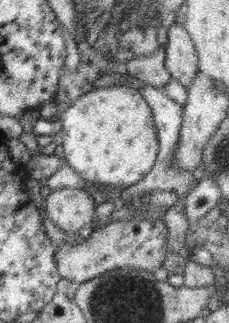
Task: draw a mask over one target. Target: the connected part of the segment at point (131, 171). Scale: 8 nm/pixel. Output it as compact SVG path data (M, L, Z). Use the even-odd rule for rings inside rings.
M106 87L106 89L92 89L84 96L69 103L68 109L58 117L62 122L61 137L64 147L65 163L79 173L83 180L92 184L104 183L116 188L119 185L130 187L146 177L152 169L158 155L159 143L152 110L148 102L141 97L136 89L130 87Z

